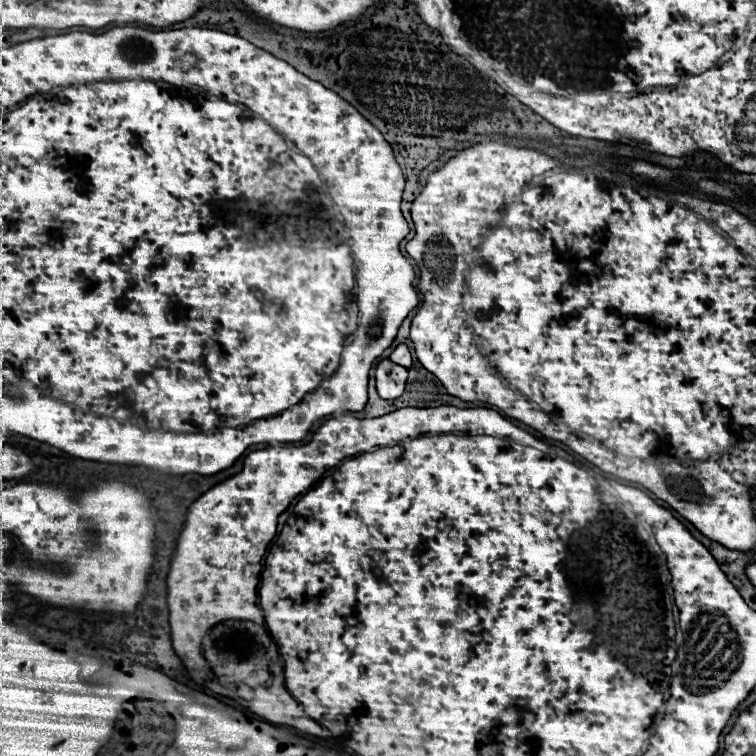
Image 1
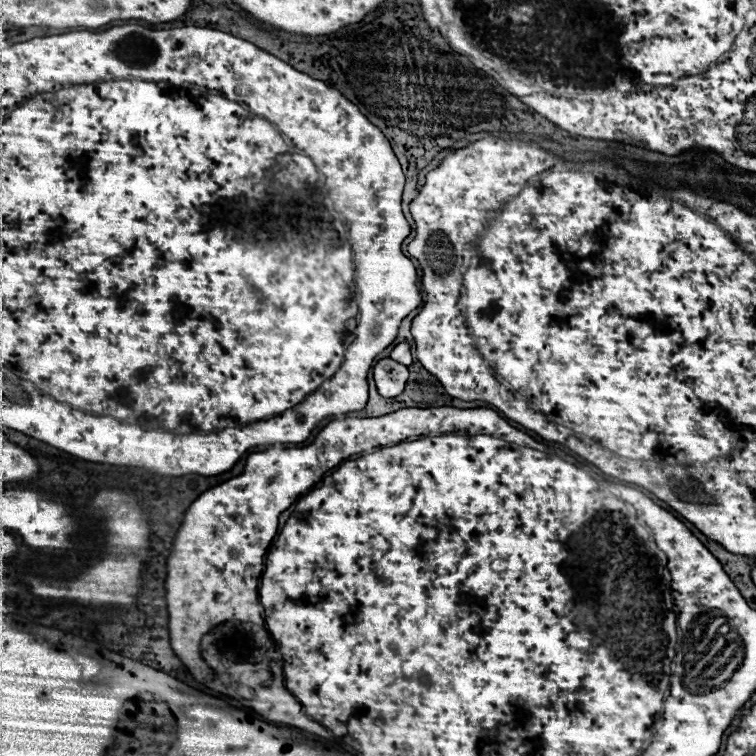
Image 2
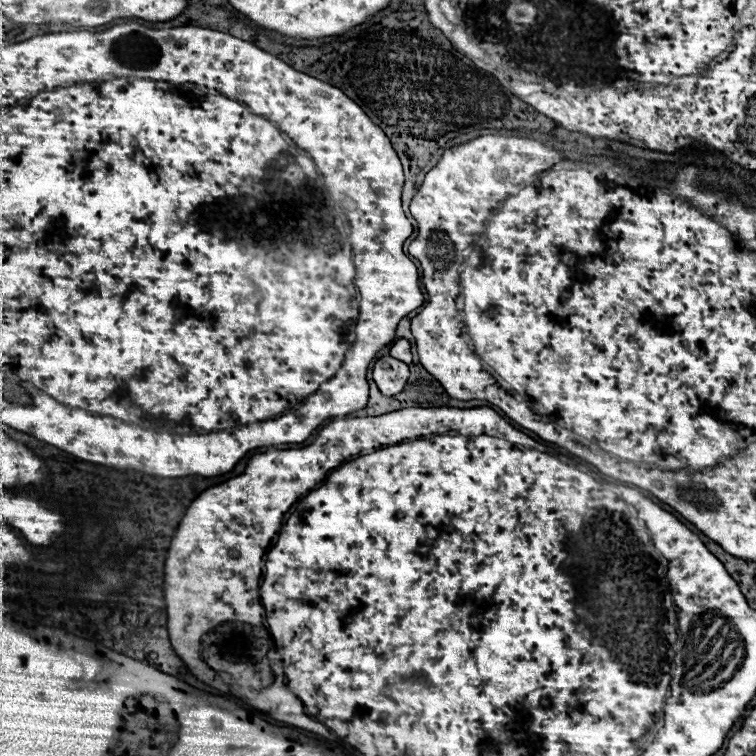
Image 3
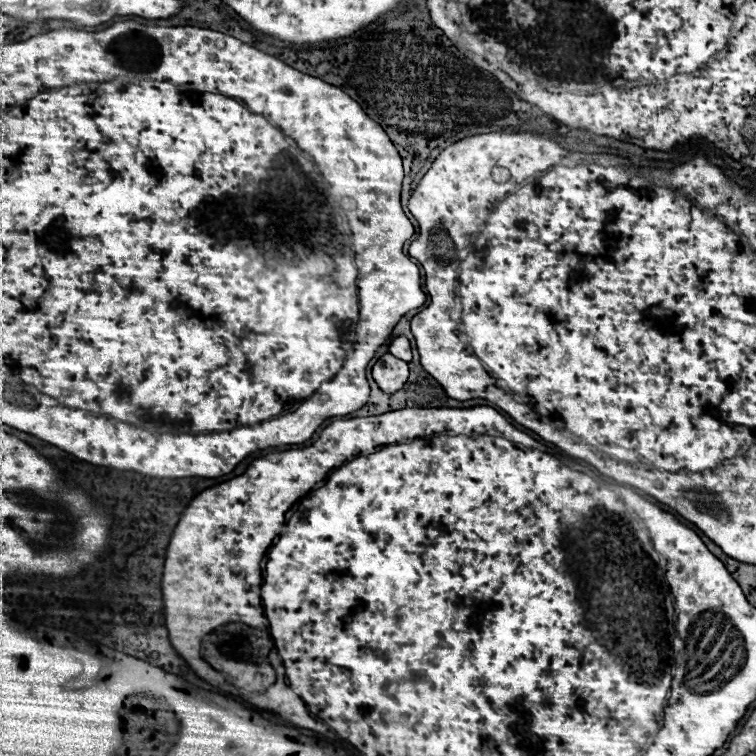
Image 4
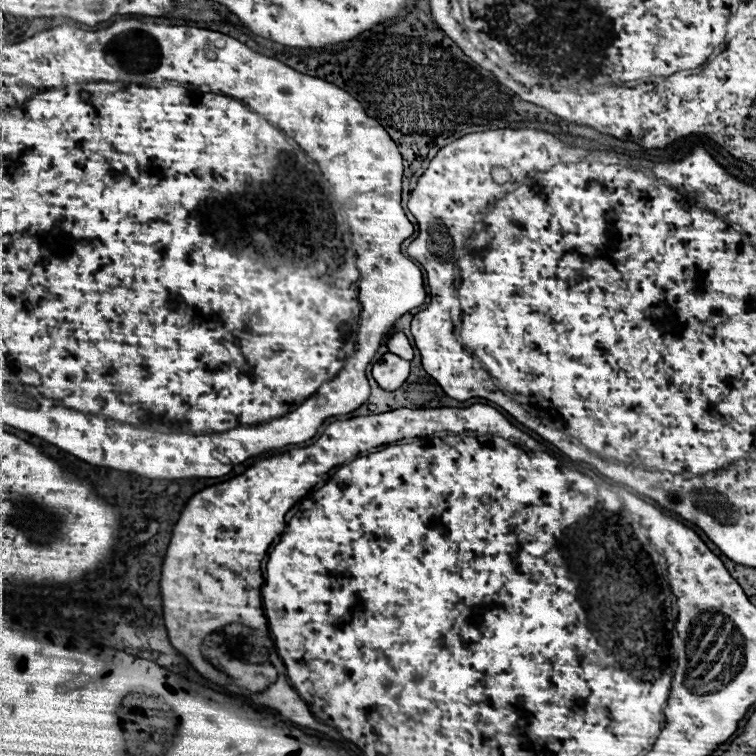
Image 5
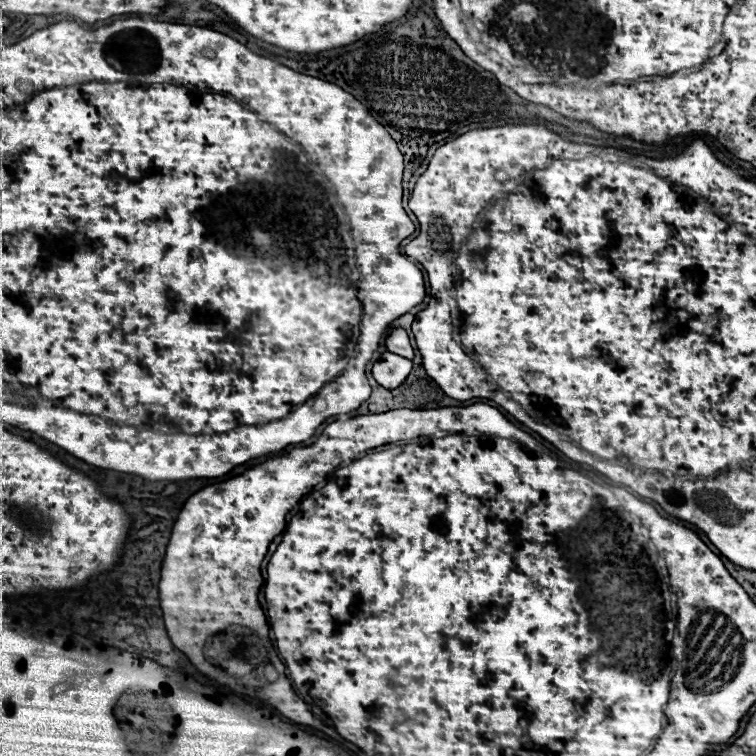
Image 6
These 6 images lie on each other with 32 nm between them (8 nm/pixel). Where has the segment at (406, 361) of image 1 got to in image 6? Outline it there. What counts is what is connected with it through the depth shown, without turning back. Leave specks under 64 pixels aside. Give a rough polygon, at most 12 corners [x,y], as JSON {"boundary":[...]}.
{"boundary":[[394,328],[386,338],[386,348],[412,360],[414,352],[408,334]]}

